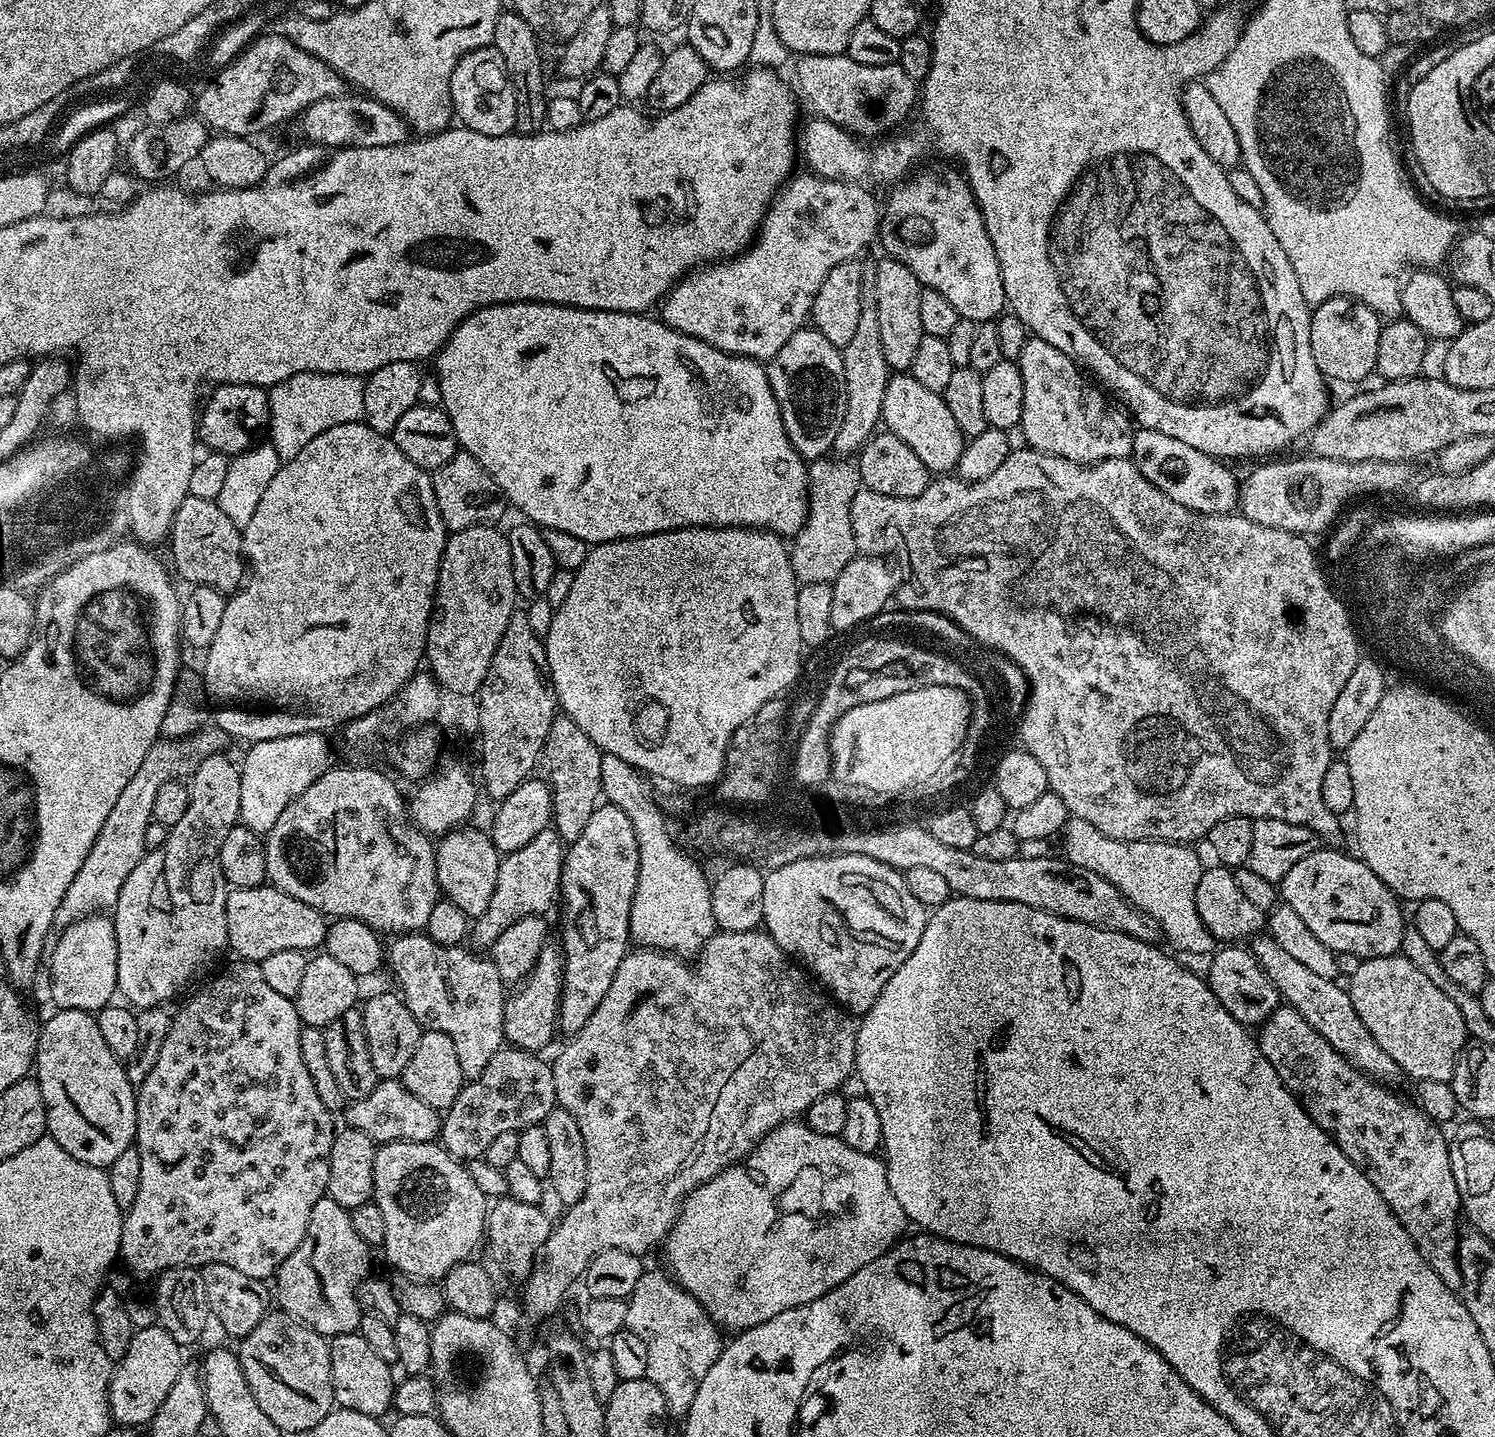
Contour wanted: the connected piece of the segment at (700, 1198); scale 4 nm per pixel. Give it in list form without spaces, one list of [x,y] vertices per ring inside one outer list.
[[[795,1119],[770,1130],[770,1134],[766,1134],[766,1138],[762,1138],[762,1142],[748,1153],[742,1166],[722,1170],[714,1179],[707,1180],[685,1196],[672,1229],[668,1232],[668,1238],[662,1245],[662,1253],[664,1252],[665,1258],[668,1259],[667,1271],[672,1279],[708,1311],[709,1318],[717,1326],[724,1330],[727,1328],[743,1330],[762,1326],[762,1322],[770,1322],[770,1318],[782,1314],[782,1310],[794,1310],[794,1306],[802,1306],[806,1302],[814,1302],[814,1298],[822,1298],[822,1294],[846,1282],[846,1278],[850,1278],[854,1270],[862,1270],[866,1262],[874,1262],[874,1258],[878,1258],[892,1247],[905,1235],[904,1227],[909,1227],[909,1224],[908,1215],[904,1213],[902,1206],[898,1206],[898,1198],[894,1198],[890,1190],[890,1182],[886,1178],[886,1166],[879,1155],[850,1150],[850,1146],[846,1146],[846,1142],[840,1137],[814,1134],[814,1130],[810,1130],[807,1124]]]

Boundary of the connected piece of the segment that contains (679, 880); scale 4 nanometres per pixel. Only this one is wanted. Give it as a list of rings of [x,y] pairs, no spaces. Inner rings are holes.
[[[607,754],[602,758],[602,796],[605,801],[614,806],[618,806],[618,810],[623,810],[626,813],[626,818],[630,818],[630,823],[634,825],[634,838],[638,838],[638,886],[634,890],[634,902],[630,906],[630,930],[632,931],[631,939],[637,940],[637,945],[655,948],[662,952],[675,954],[681,958],[687,957],[687,952],[691,954],[699,953],[700,949],[704,947],[705,942],[714,935],[714,923],[711,914],[711,892],[712,884],[709,877],[704,877],[704,872],[691,860],[693,857],[681,845],[675,844],[672,841],[672,836],[668,833],[668,824],[664,821],[664,812],[656,805],[656,800],[652,797],[652,792],[648,789],[649,781],[646,779],[643,772],[639,772],[634,766],[630,766],[630,762],[622,762],[622,758],[614,758]]]

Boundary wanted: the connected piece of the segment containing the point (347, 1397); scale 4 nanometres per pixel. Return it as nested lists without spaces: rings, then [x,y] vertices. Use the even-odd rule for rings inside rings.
[[[356,1332],[331,1337],[328,1349],[332,1363],[332,1398],[339,1407],[358,1414],[384,1418],[392,1408],[397,1377],[392,1377],[393,1365],[378,1358],[378,1353]]]

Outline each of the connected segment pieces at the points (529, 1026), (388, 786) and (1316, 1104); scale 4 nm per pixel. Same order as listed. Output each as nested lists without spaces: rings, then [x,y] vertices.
[[[545,946],[538,962],[534,962],[534,970],[507,993],[504,1001],[504,1038],[509,1045],[539,1053],[551,1042],[552,1035],[557,1035],[563,977],[563,955],[555,947]]]
[[[334,766],[318,782],[306,786],[266,833],[268,880],[286,894],[314,906],[328,918],[361,920],[374,931],[387,934],[427,929],[430,910],[441,895],[436,877],[436,850],[429,833],[421,832],[410,819],[406,796],[388,776],[376,768]]]
[[[1281,1006],[1268,1015],[1267,1020],[1258,1028],[1258,1043],[1266,1062],[1278,1070],[1278,1078],[1293,1094],[1296,1100],[1310,1114],[1310,1118],[1321,1130],[1328,1133],[1332,1140],[1374,1182],[1374,1190],[1386,1198],[1390,1210],[1402,1222],[1406,1234],[1416,1244],[1422,1258],[1442,1278],[1447,1288],[1459,1289],[1462,1282],[1460,1264],[1456,1260],[1456,1241],[1458,1229],[1462,1224],[1462,1205],[1460,1191],[1454,1182],[1454,1170],[1450,1162],[1449,1137],[1444,1137],[1445,1129],[1436,1124],[1426,1113],[1417,1108],[1411,1099],[1403,1100],[1395,1096],[1391,1087],[1385,1086],[1360,1072],[1353,1064],[1338,1054],[1318,1030],[1314,1030],[1291,1006]]]

